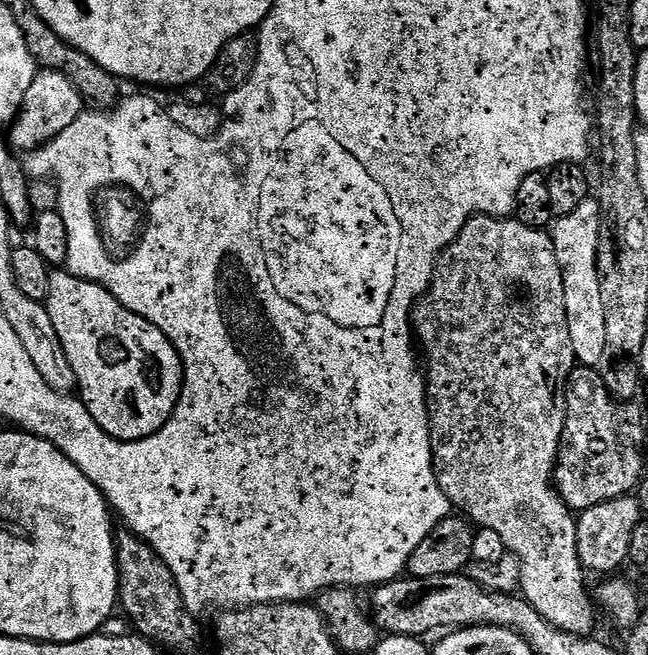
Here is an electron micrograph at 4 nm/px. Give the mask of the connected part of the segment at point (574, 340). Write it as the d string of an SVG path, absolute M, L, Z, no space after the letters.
M595 198L584 200L578 210L559 217L551 225L550 235L562 270L570 346L574 346L577 365L599 369L602 353L606 351L606 313L602 310L602 286L598 282L600 203Z

